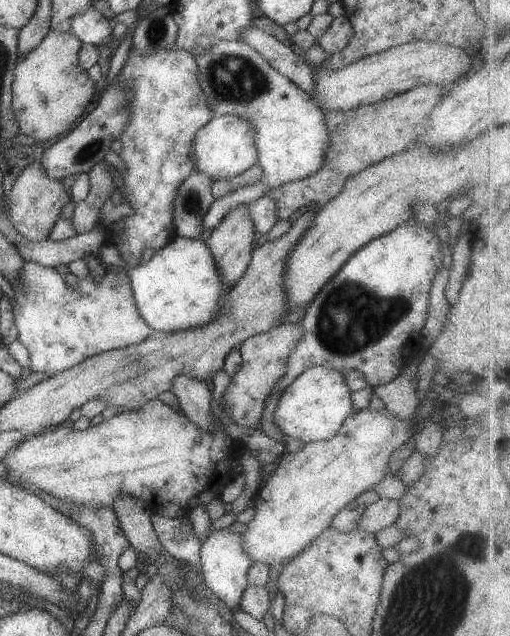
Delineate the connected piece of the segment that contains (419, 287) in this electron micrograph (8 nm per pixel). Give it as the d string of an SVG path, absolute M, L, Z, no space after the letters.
M406 221L405 223L400 223L398 226L395 226L390 232L369 240L355 253L352 253L348 257L348 260L344 261L340 270L338 270L338 272L336 272L336 274L334 274L334 276L332 276L332 278L330 278L330 280L328 280L328 282L326 282L326 284L324 284L324 286L313 296L313 299L306 304L304 316L299 322L301 326L301 337L299 338L298 344L289 352L287 363L285 364L285 373L275 382L271 394L285 389L301 372L304 372L304 369L314 365L320 365L327 369L334 369L341 372L345 372L348 369L356 369L357 371L362 372L365 376L365 381L371 388L394 380L394 378L399 375L400 369L406 363L407 359L412 357L414 348L404 348L404 342L410 344L412 334L421 330L422 325L425 323L431 280L440 268L442 268L440 244L432 227L418 224L413 221Z

